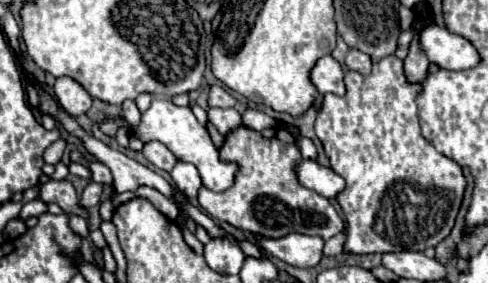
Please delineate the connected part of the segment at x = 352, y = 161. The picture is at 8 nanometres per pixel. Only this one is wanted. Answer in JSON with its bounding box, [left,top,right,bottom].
[316,56,466,254]

